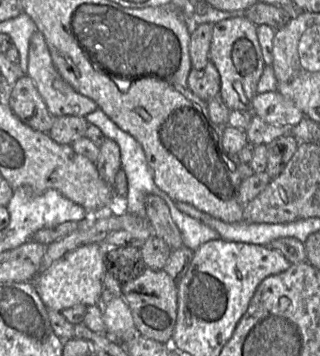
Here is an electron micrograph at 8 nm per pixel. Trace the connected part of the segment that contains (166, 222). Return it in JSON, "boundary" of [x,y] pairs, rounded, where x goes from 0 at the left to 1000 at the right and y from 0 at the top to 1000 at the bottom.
{"boundary":[[[466,545],[453,556],[459,618],[484,660],[509,671],[541,702],[575,688],[566,652],[534,612],[531,587],[497,551]]]}

